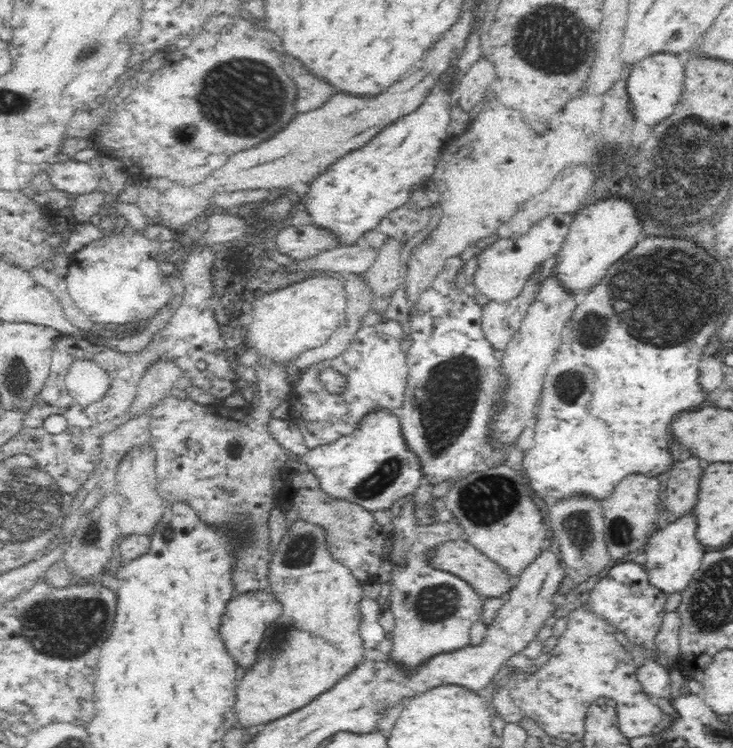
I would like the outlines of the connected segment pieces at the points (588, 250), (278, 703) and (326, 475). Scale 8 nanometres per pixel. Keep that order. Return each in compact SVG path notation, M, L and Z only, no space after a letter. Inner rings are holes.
M614 196L588 202L574 214L565 241L557 252L553 272L572 296L592 290L603 281L612 264L628 254L640 241L640 232L640 222L630 201Z
M296 520L282 536L270 563L268 590L282 603L283 612L265 630L258 662L246 670L244 678L237 684L234 706L242 726L258 726L288 716L331 689L366 659L366 647L359 634L363 582L331 557L325 530L315 524ZM296 690L300 690L300 704L292 704L296 702Z
M380 408L368 413L354 433L309 449L299 460L314 473L328 496L350 500L373 513L390 509L396 500L412 495L420 486L423 472L418 457L405 443L400 419L394 411Z

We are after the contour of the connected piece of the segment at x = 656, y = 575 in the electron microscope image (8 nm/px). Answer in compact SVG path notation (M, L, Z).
M692 514L675 520L663 529L654 530L647 544L643 547L648 561L646 572L649 583L659 588L664 594L682 592L693 579L695 572L700 569L703 556L707 553L706 546L696 538L696 520Z

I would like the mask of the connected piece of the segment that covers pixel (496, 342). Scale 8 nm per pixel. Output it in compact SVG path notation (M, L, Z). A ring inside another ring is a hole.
M536 266L534 274L525 283L522 293L517 298L504 303L483 301L482 330L492 349L504 351L526 317L530 303L536 299L539 292L537 277L541 266Z

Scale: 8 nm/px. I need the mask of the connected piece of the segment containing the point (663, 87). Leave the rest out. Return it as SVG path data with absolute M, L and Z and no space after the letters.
M658 52L638 60L627 76L627 90L629 96L629 110L633 116L649 127L670 117L675 112L681 99L685 82L684 57L678 58L669 52Z

